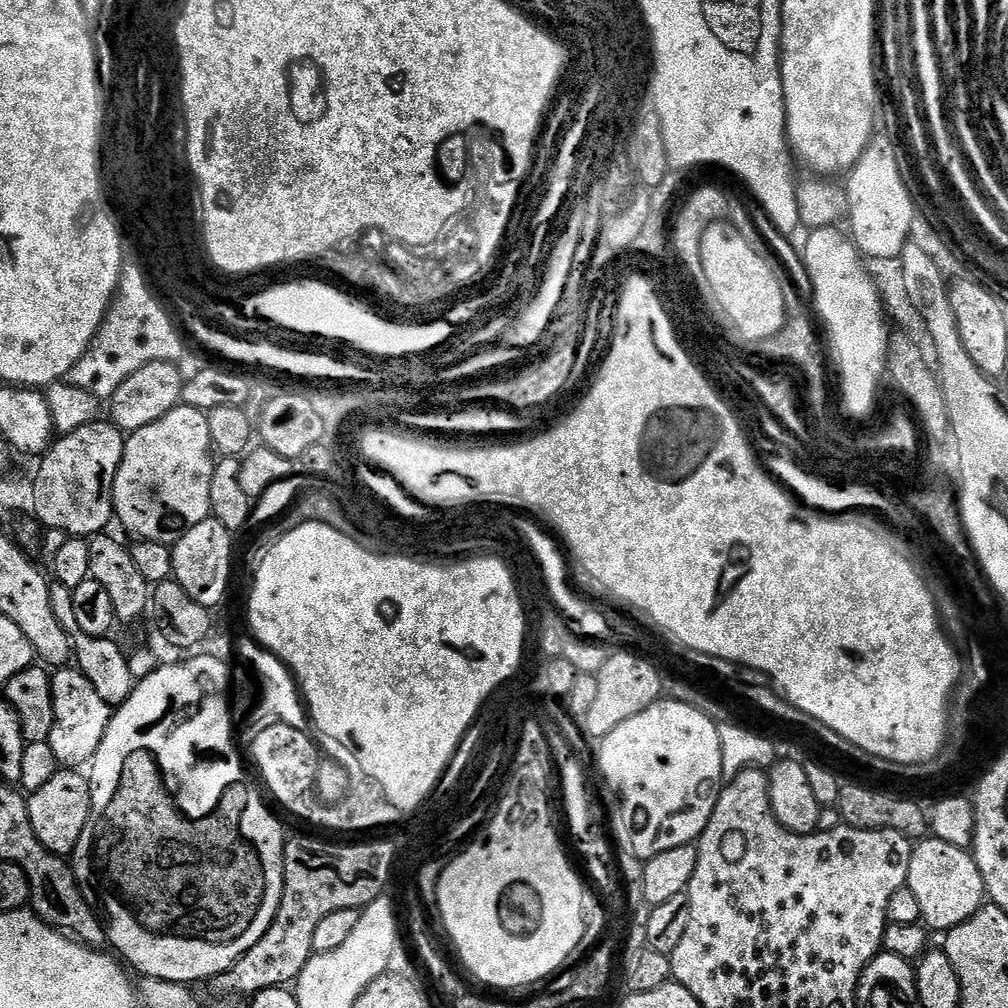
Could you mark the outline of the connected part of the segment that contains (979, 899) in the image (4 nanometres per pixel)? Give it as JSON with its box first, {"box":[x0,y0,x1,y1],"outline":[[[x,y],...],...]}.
{"box":[906,838,986,934],"outline":[[[935,838],[921,839],[913,847],[906,886],[922,909],[920,919],[924,927],[933,933],[947,934],[951,928],[966,922],[986,903],[984,883],[976,865],[976,857],[967,848],[950,846],[950,842]]]}

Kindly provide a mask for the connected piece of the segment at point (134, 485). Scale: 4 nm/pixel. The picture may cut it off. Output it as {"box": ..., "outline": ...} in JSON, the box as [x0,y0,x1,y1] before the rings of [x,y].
{"box":[112,403,214,546],"outline":[[[181,403],[175,408],[171,408],[165,416],[158,418],[158,422],[150,422],[150,426],[142,426],[142,430],[131,433],[130,438],[125,439],[124,453],[122,454],[122,462],[118,466],[118,474],[114,478],[114,486],[112,487],[112,506],[114,509],[115,519],[120,520],[120,524],[129,532],[130,535],[136,536],[137,541],[148,540],[151,544],[167,544],[169,546],[181,540],[194,526],[198,526],[198,522],[209,519],[212,511],[212,503],[210,502],[210,478],[214,467],[214,449],[212,439],[210,438],[210,422],[208,421],[207,412],[191,408]]]}

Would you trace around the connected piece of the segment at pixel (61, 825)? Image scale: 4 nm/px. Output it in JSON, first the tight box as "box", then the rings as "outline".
{"box":[27,770,92,857],"outline":[[[58,770],[53,777],[37,792],[27,797],[30,826],[34,826],[34,834],[38,834],[38,842],[46,846],[55,856],[71,857],[78,846],[78,838],[82,838],[82,830],[86,830],[86,822],[92,809],[92,785],[87,775],[80,770]]]}

